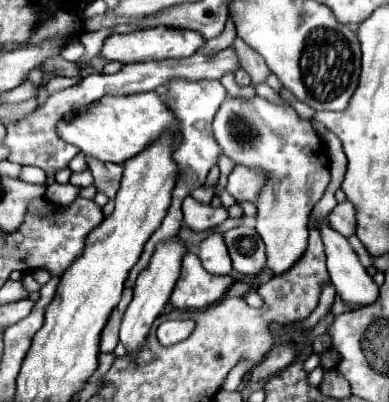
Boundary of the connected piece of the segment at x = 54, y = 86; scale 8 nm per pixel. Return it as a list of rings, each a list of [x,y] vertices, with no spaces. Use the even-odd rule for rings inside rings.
[[[55,76],[55,78],[51,78],[45,86],[47,86],[49,94],[53,94],[53,92],[59,92],[59,90],[63,90],[63,88],[69,88],[69,86],[77,84],[77,82],[81,82],[81,76],[77,76],[77,78],[59,78],[59,76]]]

